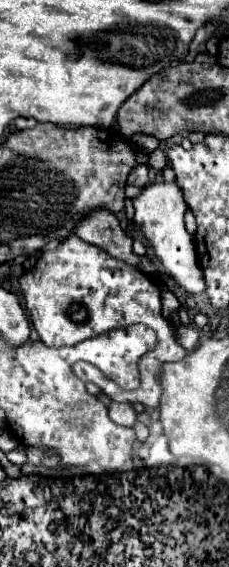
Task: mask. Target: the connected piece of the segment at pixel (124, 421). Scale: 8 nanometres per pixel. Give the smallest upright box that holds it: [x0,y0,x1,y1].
[108,402,138,426]

